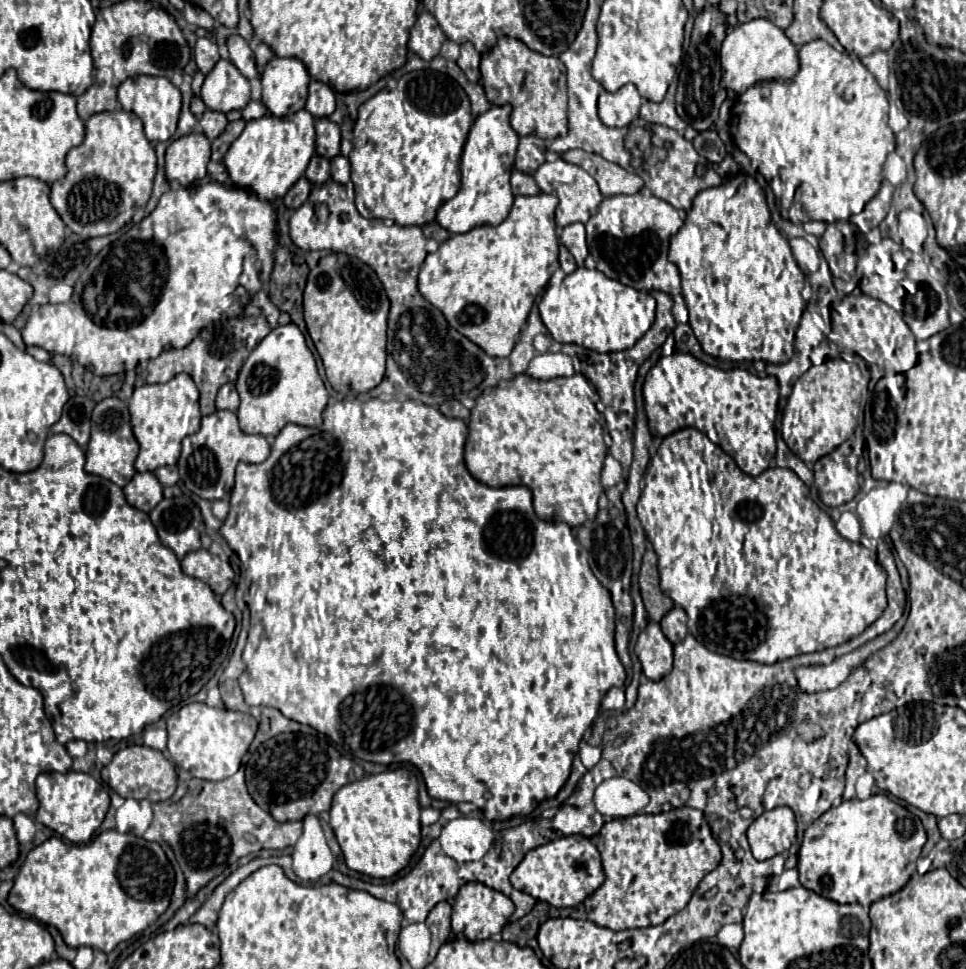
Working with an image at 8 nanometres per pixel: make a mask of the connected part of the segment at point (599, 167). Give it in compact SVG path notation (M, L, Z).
M571 149L571 151L563 153L561 157L567 163L575 163L575 165L583 167L599 183L599 189L605 197L621 195L621 193L633 195L645 187L643 179L637 173L625 171L617 163L611 163L611 161L603 159L601 155L587 153L583 149Z

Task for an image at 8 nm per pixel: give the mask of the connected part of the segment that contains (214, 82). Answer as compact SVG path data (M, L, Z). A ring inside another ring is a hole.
M221 59L205 77L205 83L201 87L201 99L211 111L241 111L251 101L249 79L245 79L231 61Z

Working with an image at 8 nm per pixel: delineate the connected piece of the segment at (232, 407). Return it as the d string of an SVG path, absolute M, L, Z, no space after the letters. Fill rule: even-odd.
M227 383L219 389L217 393L217 401L215 401L217 409L227 409L227 411L237 411L239 407L239 395L235 391L235 383Z

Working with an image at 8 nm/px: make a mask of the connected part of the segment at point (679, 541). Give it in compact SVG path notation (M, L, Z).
M693 427L681 429L661 441L655 457L651 459L649 471L645 475L645 489L637 503L637 515L647 533L647 539L651 541L655 553L659 557L661 589L665 593L669 593L669 597L673 599L673 603L677 607L685 609L685 613L689 617L689 621L687 621L689 633L699 643L703 643L707 649L711 649L719 655L771 665L775 661L783 661L783 659L797 657L803 653L823 651L829 647L843 645L849 639L863 633L871 623L875 623L881 617L883 609L887 607L887 597L885 597L887 573L885 573L885 569L871 557L869 549L865 549L861 543L851 543L837 533L831 517L825 511L821 511L813 499L809 499L809 487L791 469L773 467L773 469L763 471L757 477L745 475L737 467L737 463L727 453L723 453L723 449L719 449L715 443L709 441L709 437L705 433L701 433Z

